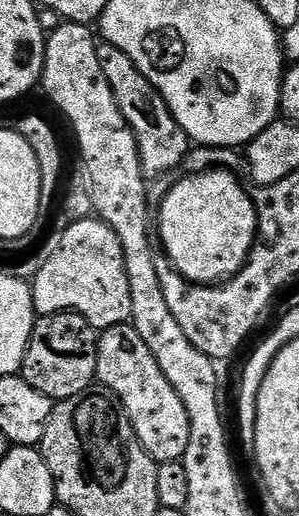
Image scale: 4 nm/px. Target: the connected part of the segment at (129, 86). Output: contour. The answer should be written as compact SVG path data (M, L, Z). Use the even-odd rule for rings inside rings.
M99 44L98 58L100 71L104 71L104 79L108 79L108 87L112 87L112 95L138 144L143 177L153 179L179 168L192 150L192 142L180 123L176 123L160 91L156 91L154 84L138 70L136 63L132 63L124 51L120 51L120 47Z

